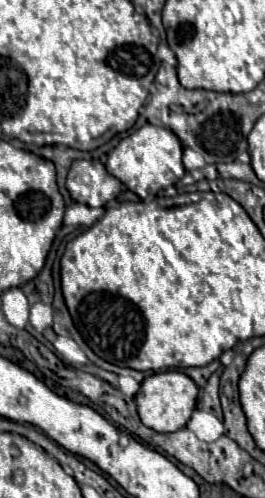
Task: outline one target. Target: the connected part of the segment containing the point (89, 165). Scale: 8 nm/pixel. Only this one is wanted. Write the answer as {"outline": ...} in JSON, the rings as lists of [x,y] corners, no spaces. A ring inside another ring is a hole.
{"outline":[[[78,159],[70,167],[66,187],[74,201],[88,207],[104,207],[108,201],[116,199],[122,183],[110,175],[98,159]]]}

